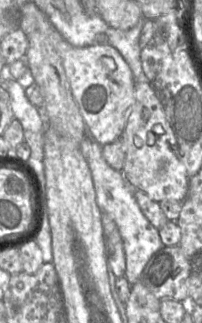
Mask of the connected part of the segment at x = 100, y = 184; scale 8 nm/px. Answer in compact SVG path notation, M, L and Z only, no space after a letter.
M89 134L81 141L80 149L91 171L96 200L102 213L107 213L116 223L123 241L126 258L124 277L132 286L141 280L142 272L150 258L165 247L155 228L142 213L131 187L121 171L113 169L102 155L102 146Z

